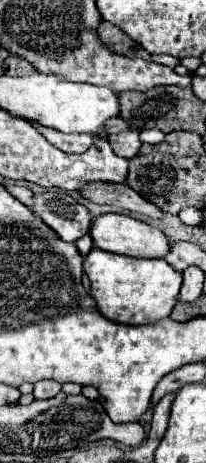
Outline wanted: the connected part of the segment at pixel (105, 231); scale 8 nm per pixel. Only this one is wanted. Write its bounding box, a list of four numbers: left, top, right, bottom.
[89,213,171,259]

